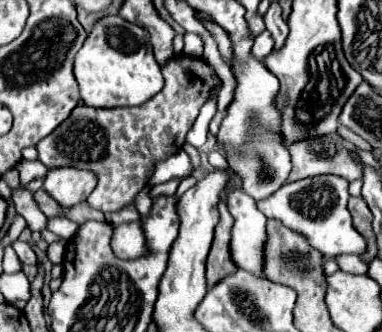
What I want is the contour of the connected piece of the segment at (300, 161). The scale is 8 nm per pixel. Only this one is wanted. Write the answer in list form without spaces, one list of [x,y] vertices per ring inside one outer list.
[[[338,133],[326,137],[306,139],[290,145],[292,171],[288,181],[298,181],[314,175],[340,175],[348,181],[362,179],[362,165],[350,157],[350,149],[344,145],[344,139]]]

